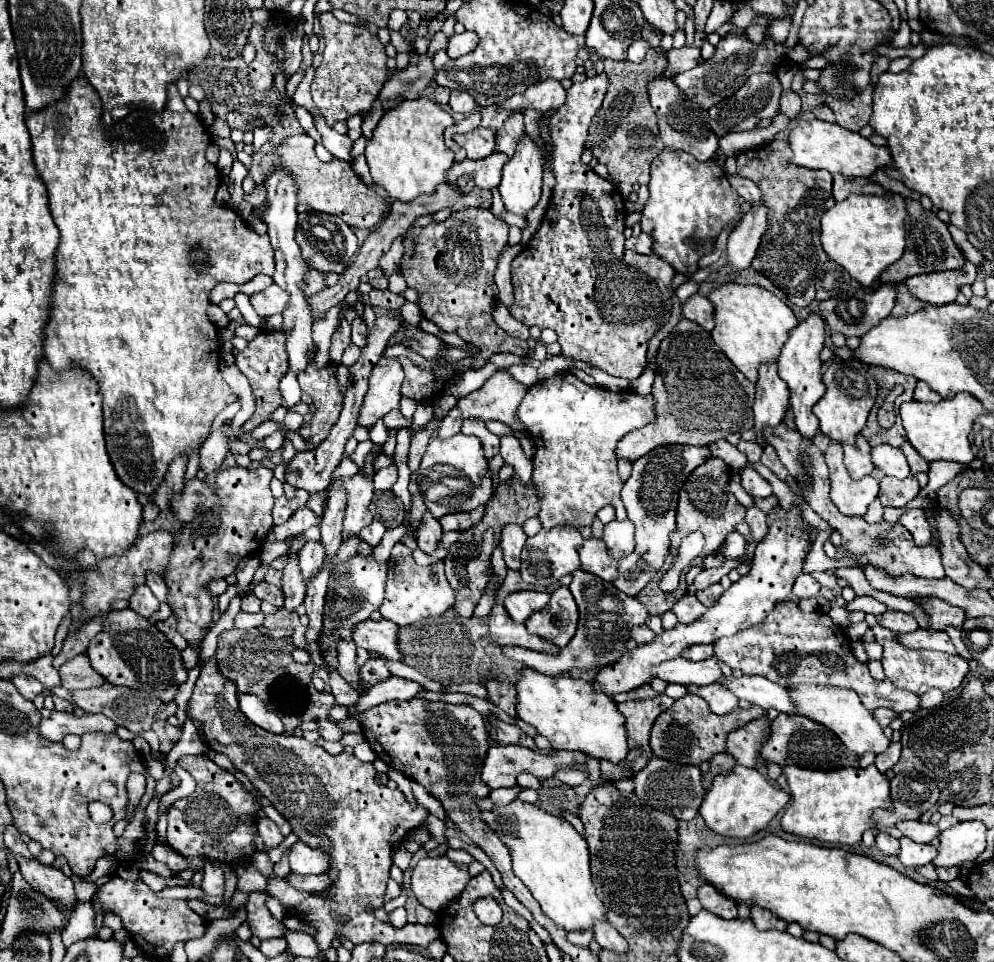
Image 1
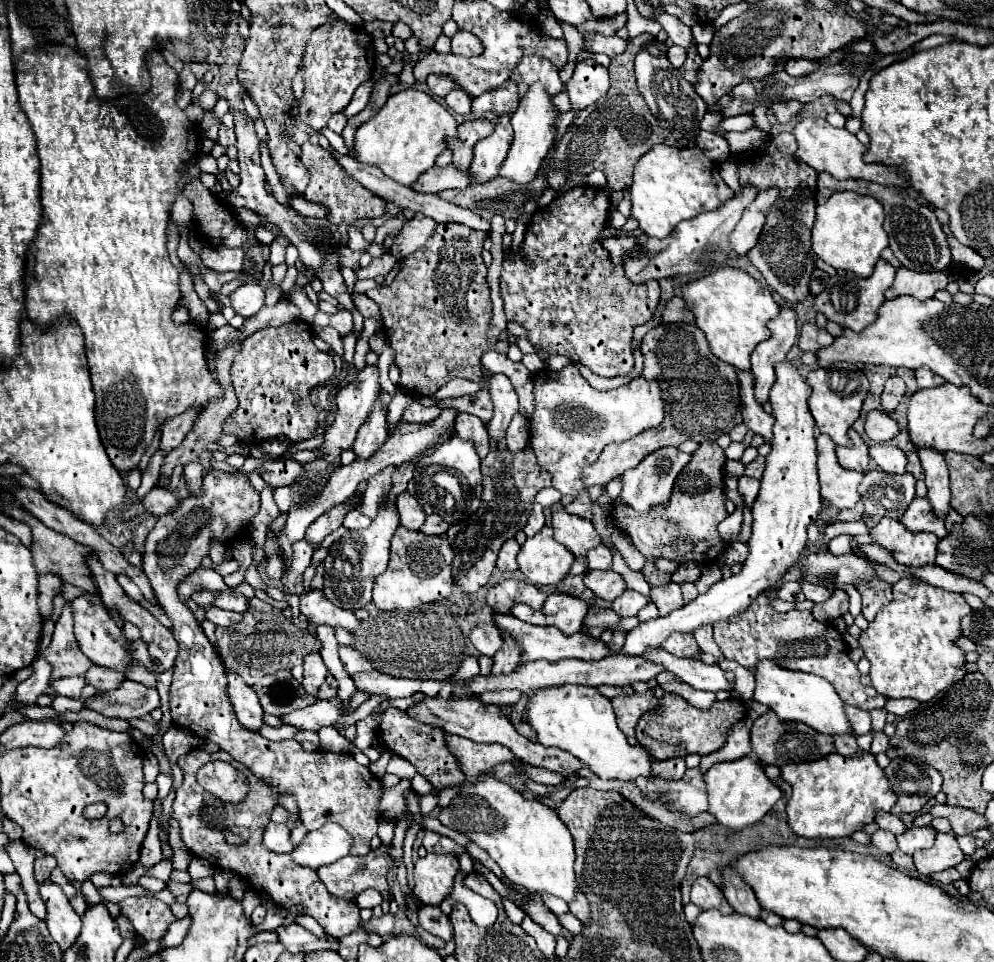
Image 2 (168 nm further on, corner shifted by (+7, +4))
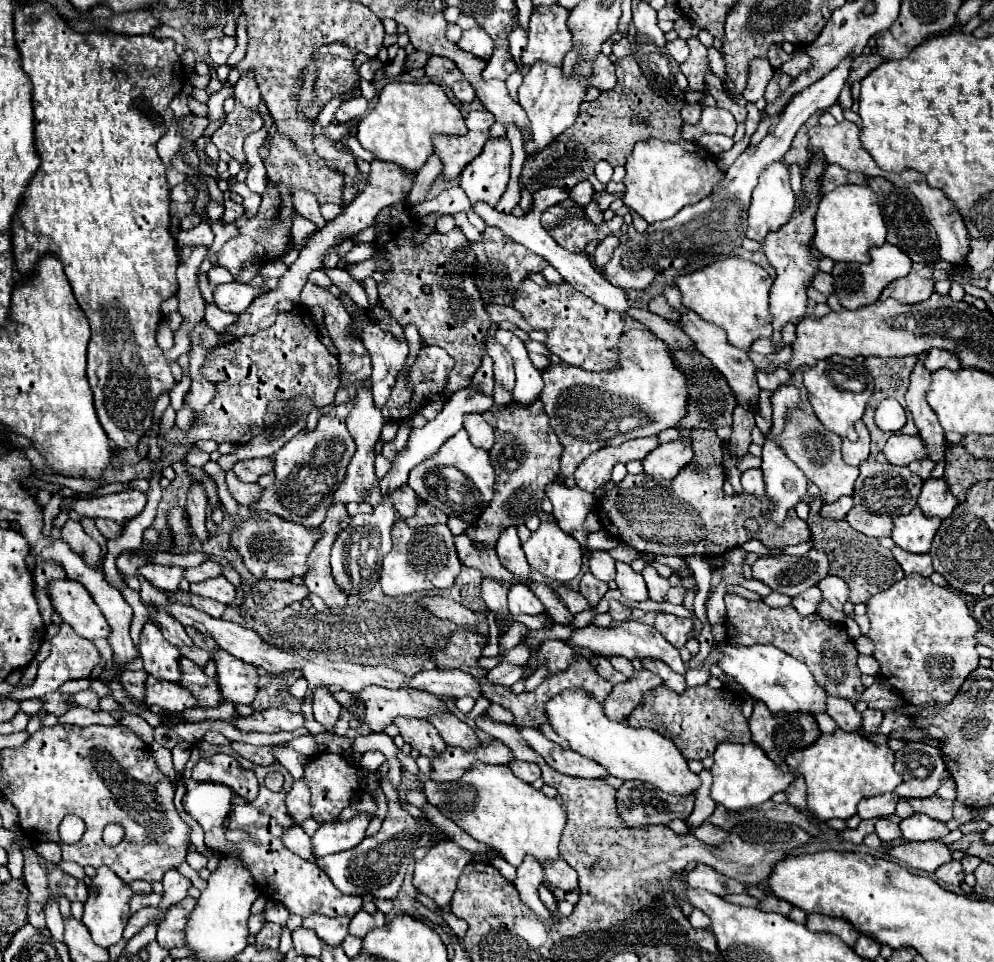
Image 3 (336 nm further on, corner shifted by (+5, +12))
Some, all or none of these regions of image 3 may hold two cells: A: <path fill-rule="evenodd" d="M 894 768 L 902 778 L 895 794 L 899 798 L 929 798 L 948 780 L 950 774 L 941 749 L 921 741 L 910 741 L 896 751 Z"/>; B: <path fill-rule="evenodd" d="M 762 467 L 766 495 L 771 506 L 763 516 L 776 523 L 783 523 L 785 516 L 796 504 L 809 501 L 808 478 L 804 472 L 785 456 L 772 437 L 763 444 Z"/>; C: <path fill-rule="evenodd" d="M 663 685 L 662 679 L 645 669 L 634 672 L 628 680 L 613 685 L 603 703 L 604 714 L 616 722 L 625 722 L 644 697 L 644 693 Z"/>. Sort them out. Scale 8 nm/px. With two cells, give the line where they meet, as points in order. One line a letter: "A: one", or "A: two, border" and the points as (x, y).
A: one
B: one
C: one

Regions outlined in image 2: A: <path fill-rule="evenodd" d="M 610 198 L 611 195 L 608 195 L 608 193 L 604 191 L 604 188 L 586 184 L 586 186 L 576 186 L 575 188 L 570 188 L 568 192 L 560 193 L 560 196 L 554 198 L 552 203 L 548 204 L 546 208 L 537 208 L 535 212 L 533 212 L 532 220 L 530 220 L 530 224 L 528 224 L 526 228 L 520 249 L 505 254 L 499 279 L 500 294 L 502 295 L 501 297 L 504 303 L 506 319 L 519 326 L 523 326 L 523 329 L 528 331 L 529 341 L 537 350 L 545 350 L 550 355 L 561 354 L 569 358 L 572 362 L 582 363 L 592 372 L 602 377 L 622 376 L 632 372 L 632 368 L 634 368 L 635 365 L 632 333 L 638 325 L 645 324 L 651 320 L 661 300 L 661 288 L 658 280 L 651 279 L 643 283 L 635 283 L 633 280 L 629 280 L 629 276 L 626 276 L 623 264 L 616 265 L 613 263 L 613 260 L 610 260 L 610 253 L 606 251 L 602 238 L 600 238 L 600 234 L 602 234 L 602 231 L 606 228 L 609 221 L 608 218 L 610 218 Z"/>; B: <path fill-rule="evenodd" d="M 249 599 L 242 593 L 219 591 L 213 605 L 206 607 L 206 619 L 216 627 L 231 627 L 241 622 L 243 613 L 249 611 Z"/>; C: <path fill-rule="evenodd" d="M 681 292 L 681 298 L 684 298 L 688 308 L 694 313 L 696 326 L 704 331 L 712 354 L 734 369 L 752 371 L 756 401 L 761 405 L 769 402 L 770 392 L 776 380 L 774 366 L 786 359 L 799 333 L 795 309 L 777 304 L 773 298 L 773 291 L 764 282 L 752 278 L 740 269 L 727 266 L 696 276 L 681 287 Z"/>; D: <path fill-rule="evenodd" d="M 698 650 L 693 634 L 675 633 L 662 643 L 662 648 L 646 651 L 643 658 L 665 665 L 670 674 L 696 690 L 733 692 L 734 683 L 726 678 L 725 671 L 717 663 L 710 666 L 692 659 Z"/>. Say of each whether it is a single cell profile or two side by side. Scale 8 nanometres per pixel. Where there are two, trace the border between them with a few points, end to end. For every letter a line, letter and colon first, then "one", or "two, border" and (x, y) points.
A: one
B: two, border (213, 605), (228, 610), (242, 613)
C: two, border (781, 306), (777, 314), (766, 324), (769, 329), (769, 336), (749, 355), (751, 370)
D: two, border (661, 648), (679, 657), (691, 659)

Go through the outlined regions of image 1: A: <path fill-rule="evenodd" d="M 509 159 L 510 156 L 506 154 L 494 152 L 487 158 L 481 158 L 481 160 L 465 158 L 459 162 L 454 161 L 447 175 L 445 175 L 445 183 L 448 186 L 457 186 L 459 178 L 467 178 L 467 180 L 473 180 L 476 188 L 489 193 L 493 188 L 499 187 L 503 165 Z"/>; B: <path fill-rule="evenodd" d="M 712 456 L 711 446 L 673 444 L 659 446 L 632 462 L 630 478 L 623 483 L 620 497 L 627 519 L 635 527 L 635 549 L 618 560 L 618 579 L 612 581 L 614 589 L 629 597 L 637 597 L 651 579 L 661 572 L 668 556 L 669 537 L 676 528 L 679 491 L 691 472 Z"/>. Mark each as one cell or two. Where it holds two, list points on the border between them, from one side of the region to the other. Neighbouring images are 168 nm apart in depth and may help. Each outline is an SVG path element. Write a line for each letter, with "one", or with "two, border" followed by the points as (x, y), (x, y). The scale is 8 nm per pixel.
A: one
B: one

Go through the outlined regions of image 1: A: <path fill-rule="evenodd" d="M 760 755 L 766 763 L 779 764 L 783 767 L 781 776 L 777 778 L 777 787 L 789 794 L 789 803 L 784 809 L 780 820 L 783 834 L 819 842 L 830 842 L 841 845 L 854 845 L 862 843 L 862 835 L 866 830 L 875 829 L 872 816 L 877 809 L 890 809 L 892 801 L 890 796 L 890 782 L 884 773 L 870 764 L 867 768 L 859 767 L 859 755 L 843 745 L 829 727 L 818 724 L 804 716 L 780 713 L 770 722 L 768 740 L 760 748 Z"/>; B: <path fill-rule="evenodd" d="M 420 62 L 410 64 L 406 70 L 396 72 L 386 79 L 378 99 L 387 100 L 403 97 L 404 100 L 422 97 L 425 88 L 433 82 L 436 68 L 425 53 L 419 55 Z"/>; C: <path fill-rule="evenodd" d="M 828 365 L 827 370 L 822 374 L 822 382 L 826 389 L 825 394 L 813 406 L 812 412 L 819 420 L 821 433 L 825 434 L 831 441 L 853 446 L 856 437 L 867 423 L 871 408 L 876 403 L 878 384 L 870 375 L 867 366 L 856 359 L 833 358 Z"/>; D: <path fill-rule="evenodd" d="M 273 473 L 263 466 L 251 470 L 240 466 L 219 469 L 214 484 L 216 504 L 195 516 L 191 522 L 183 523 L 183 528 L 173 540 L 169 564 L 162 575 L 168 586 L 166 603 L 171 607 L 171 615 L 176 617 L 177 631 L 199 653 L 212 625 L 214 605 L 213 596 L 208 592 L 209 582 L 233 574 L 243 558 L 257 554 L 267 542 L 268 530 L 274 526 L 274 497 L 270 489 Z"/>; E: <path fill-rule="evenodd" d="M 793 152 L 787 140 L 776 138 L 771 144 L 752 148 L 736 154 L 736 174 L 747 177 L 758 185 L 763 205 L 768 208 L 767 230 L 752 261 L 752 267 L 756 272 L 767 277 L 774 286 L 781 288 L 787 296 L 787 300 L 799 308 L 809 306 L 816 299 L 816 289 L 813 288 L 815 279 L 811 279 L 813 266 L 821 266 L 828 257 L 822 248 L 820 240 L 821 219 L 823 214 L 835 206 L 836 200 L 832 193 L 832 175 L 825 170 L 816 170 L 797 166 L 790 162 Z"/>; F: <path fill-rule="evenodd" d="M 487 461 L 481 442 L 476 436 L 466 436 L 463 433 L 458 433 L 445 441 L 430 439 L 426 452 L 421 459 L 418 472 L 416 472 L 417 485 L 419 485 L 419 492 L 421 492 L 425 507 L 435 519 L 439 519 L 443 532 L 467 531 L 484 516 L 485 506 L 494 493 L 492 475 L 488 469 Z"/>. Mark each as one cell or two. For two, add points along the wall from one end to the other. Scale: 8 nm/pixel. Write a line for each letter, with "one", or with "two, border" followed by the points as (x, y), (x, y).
A: two, border (783, 767), (787, 764), (822, 770), (834, 770), (845, 766), (858, 767)
B: one
C: one
D: one
E: one
F: two, border (484, 507), (479, 505), (470, 511), (447, 513), (439, 519)

